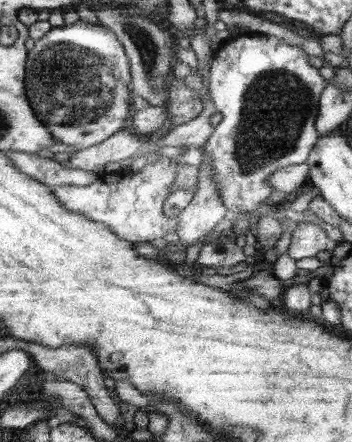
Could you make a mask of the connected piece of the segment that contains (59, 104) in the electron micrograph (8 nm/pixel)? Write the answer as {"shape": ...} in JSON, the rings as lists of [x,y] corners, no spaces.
{"shape":[[[79,19],[78,22],[64,26],[64,27],[52,27],[41,39],[35,42],[32,49],[29,50],[29,62],[26,63],[26,88],[28,94],[30,94],[30,104],[34,104],[34,112],[36,112],[38,118],[46,123],[46,126],[50,128],[50,132],[53,133],[54,139],[58,142],[68,144],[68,146],[74,146],[76,150],[84,150],[96,144],[104,142],[111,136],[120,132],[123,128],[130,126],[130,120],[132,117],[131,99],[134,96],[132,92],[132,66],[130,66],[130,56],[126,54],[126,49],[122,45],[122,42],[117,38],[117,34],[109,30],[104,26],[97,26],[83,22]]]}

